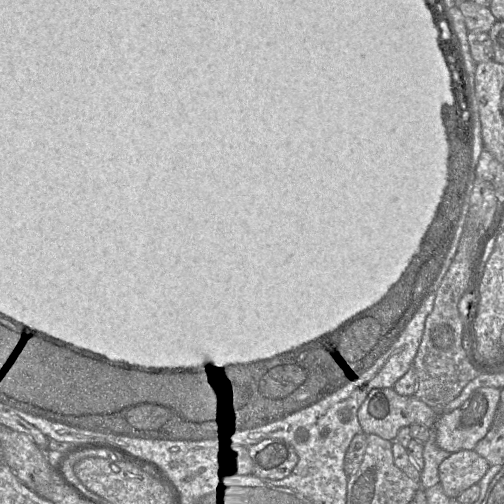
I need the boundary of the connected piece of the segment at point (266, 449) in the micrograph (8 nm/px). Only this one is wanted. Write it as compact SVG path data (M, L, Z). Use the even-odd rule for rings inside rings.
M263 440L251 444L251 472L267 479L283 479L295 468L298 456L283 440Z

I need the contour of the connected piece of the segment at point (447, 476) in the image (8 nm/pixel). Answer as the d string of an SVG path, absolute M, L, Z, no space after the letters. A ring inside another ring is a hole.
M474 450L451 453L439 466L439 481L444 493L450 498L457 498L478 484L489 467L488 461Z

